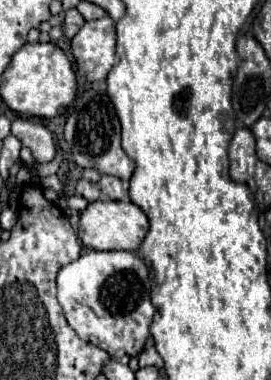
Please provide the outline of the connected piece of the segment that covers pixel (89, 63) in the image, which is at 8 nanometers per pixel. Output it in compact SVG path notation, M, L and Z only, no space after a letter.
M109 16L85 22L71 40L71 52L77 62L77 72L87 82L103 82L117 64L115 22Z

